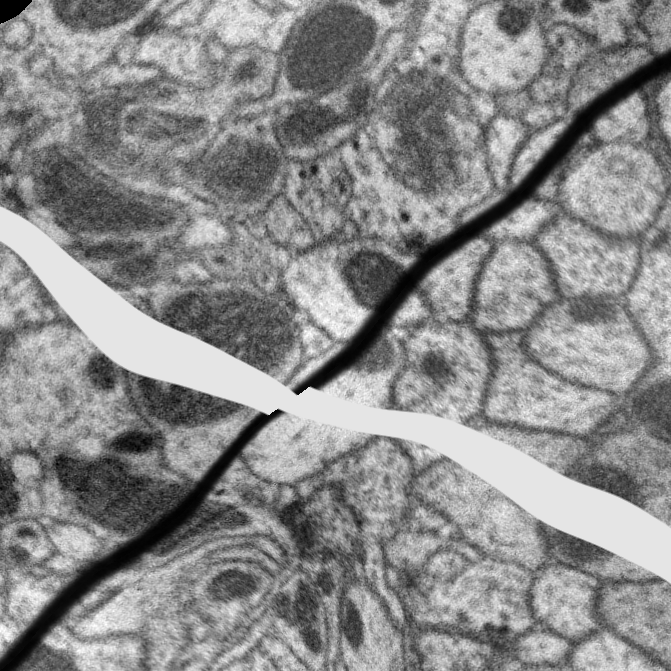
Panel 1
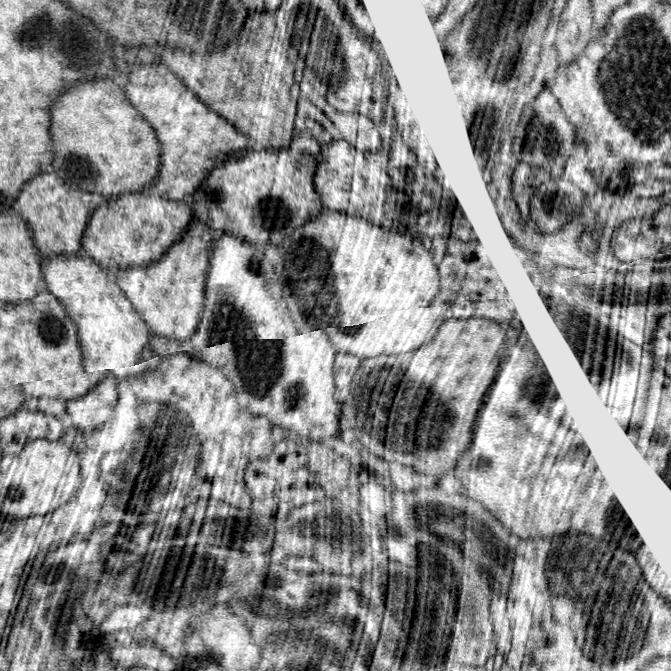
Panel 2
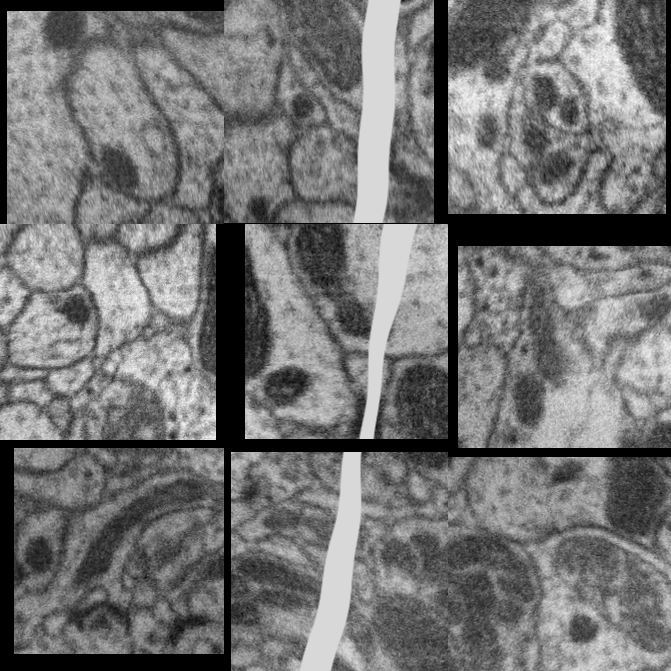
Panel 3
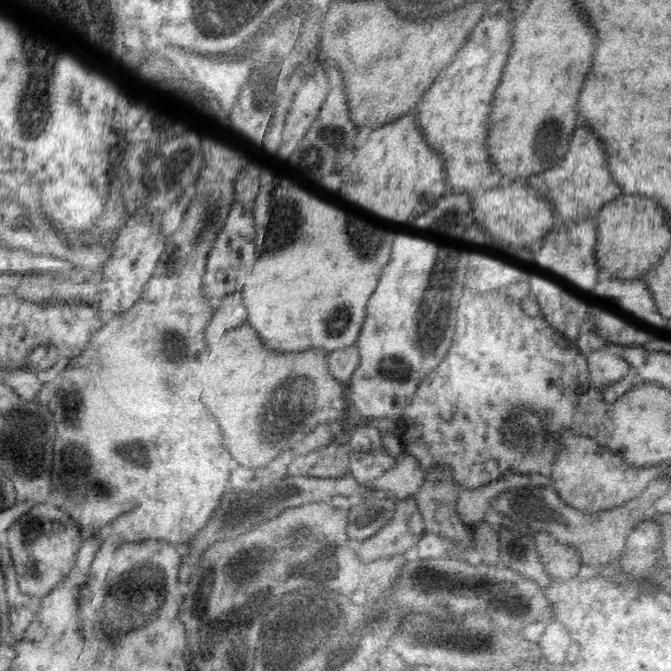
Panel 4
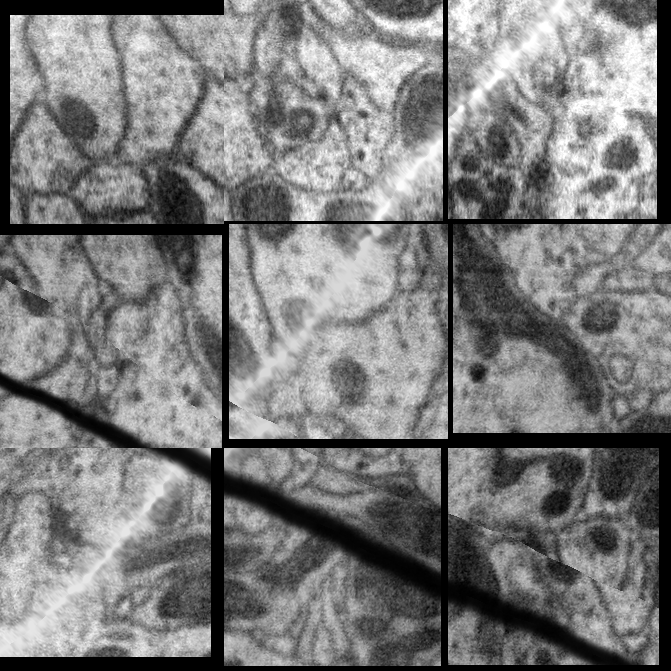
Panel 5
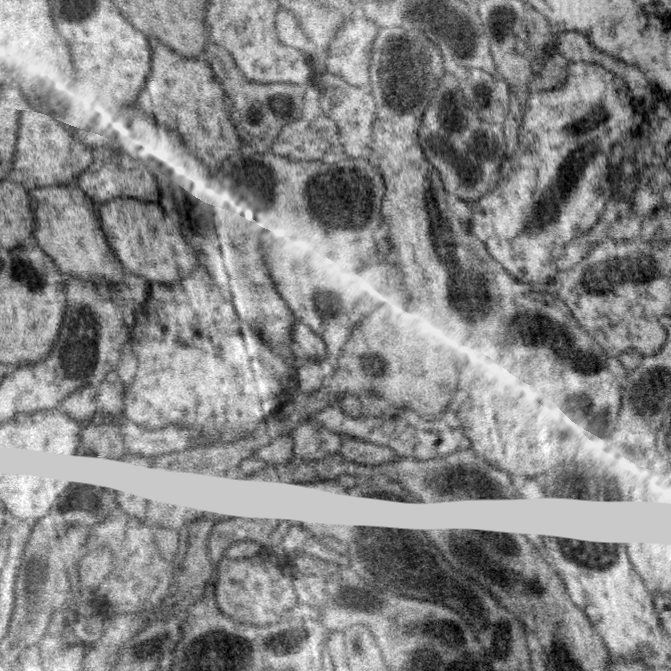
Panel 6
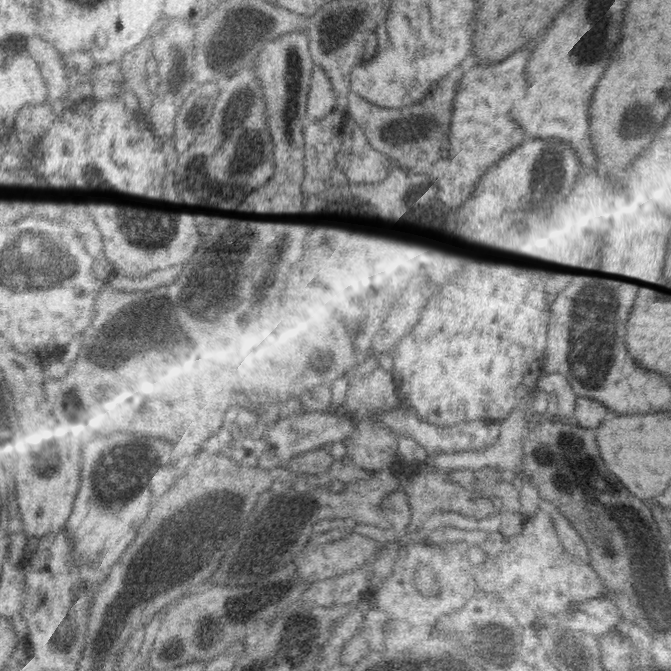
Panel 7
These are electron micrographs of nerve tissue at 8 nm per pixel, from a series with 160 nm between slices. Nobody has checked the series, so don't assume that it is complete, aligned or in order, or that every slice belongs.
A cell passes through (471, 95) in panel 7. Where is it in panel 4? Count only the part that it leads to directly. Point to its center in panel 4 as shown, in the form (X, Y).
(392, 178)

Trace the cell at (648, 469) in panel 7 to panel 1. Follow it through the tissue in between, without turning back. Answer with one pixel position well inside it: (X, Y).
(501, 48)

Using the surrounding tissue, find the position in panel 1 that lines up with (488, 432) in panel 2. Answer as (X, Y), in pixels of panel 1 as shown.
(137, 406)

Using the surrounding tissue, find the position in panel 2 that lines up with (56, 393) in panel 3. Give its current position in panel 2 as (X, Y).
(70, 427)

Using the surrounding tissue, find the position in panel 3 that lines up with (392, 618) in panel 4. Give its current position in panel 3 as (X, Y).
(294, 614)

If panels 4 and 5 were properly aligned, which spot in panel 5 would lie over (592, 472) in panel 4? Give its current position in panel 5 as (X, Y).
(84, 451)

